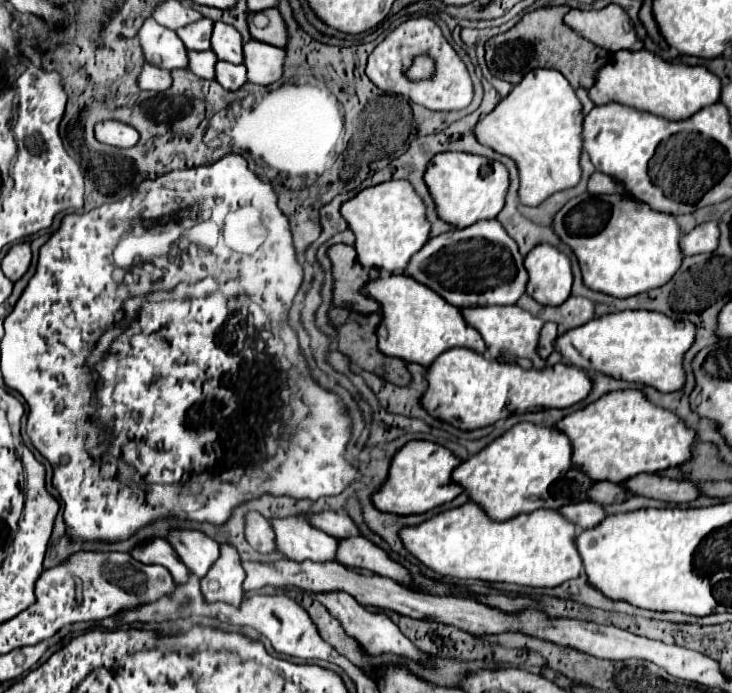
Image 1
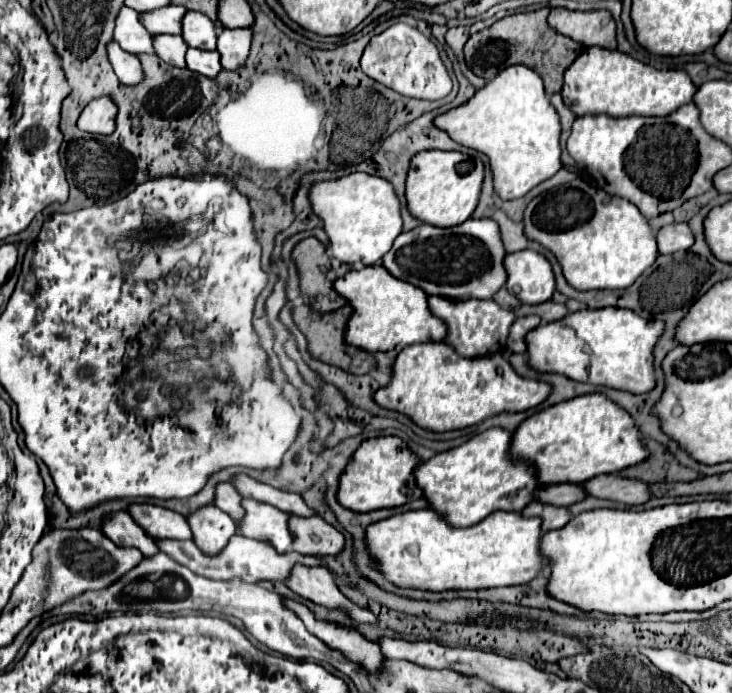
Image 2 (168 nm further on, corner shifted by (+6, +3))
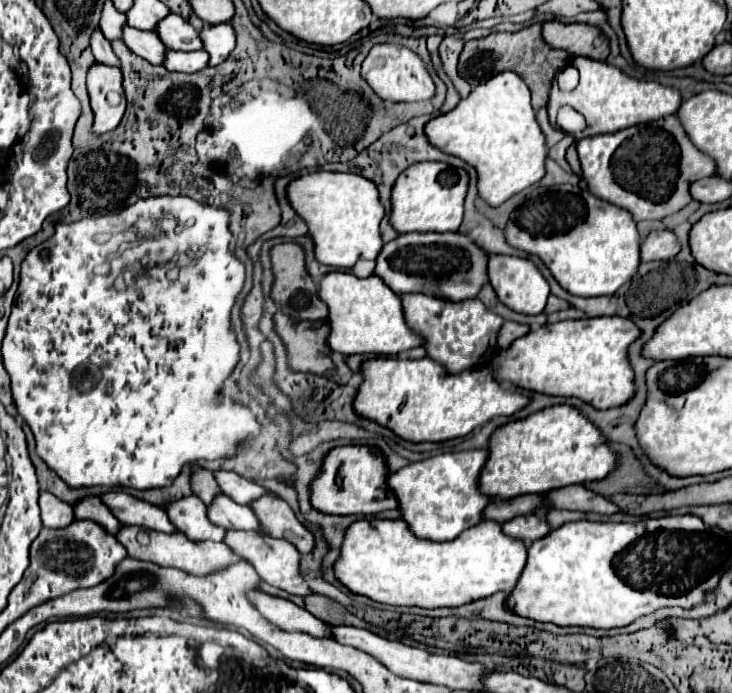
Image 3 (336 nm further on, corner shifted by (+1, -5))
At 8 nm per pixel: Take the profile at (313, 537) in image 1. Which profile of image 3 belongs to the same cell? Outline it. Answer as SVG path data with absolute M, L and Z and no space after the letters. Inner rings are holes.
M224 494L208 506L208 518L226 530L250 530L256 534L266 534L250 506L236 504Z

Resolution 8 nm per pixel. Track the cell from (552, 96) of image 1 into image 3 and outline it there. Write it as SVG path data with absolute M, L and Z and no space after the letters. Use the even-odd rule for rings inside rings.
M502 72L502 74L494 76L492 80L476 86L472 90L472 94L468 98L462 98L460 104L452 112L432 118L426 124L424 132L436 148L440 148L446 154L466 160L468 164L472 164L478 170L478 192L490 206L504 204L516 192L522 192L524 188L538 184L546 174L546 158L548 158L546 136L540 130L536 112L532 108L530 88L514 72Z

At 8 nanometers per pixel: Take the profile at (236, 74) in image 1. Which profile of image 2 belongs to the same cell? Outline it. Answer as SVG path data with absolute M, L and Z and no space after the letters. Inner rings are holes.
M189 48L187 50L187 68L199 74L205 74L209 78L217 76L221 70L219 64L219 54L211 50L199 50L199 48Z

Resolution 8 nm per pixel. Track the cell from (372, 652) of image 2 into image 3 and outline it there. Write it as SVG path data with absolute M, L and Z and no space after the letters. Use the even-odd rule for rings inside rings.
M260 590L250 592L250 596L252 596L254 606L260 610L260 614L264 618L268 618L272 624L276 624L288 632L298 630L298 632L306 632L316 638L334 638L332 628L326 622L318 620L314 614L292 604L290 600L276 598L276 596L264 594Z

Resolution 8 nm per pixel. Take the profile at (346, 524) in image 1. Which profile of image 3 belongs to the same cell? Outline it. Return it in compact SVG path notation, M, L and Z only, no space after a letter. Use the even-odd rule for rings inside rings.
M216 472L216 480L220 482L220 488L226 496L230 496L234 502L240 504L252 504L252 500L258 500L258 496L268 494L268 490L236 472Z

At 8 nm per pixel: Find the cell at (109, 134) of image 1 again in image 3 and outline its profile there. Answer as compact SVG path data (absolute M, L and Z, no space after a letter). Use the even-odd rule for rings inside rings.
M104 64L92 66L88 72L88 94L94 112L92 132L106 134L116 130L126 110L120 68Z

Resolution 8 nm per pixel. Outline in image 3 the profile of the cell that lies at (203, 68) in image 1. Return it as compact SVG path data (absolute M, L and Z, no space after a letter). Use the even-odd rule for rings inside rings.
M126 26L124 28L124 44L144 60L162 66L168 54L168 48L164 48L162 40L156 36L156 32L142 32L136 28Z

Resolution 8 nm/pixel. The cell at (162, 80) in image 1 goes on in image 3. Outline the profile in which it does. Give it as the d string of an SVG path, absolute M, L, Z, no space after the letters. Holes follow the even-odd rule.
M96 30L96 32L92 34L92 44L90 44L90 46L92 46L94 58L96 58L100 64L108 64L108 66L118 66L118 68L120 68L118 56L114 54L110 42L104 38L104 34L102 34L100 30Z

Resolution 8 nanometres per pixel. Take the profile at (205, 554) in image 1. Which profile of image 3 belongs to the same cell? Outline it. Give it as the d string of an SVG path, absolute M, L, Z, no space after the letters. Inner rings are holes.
M108 492L102 496L104 504L118 516L118 520L126 526L140 526L156 532L176 532L176 526L170 522L164 508L138 500L126 492Z

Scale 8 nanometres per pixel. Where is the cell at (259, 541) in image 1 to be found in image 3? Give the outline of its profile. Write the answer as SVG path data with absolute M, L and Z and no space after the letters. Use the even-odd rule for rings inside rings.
M196 468L196 470L194 470L192 490L196 492L196 496L198 496L204 504L212 504L212 500L222 494L222 490L220 490L214 474L208 472L208 470L202 470L202 468Z

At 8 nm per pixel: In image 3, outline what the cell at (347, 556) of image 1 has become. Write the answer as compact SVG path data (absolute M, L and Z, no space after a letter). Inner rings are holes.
M268 494L268 496L258 498L250 506L256 512L256 516L260 518L262 528L270 536L288 540L290 544L294 544L298 548L300 554L314 552L314 544L316 544L314 534L304 524L300 524L296 514L284 500L280 500L274 494Z

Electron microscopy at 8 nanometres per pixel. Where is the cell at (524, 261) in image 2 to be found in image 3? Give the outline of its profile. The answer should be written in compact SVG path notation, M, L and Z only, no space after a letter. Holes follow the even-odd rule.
M490 254L488 260L488 276L490 286L496 290L498 298L512 310L522 314L540 314L546 306L546 300L550 296L550 286L538 266L532 260L518 258L518 256L496 256Z

